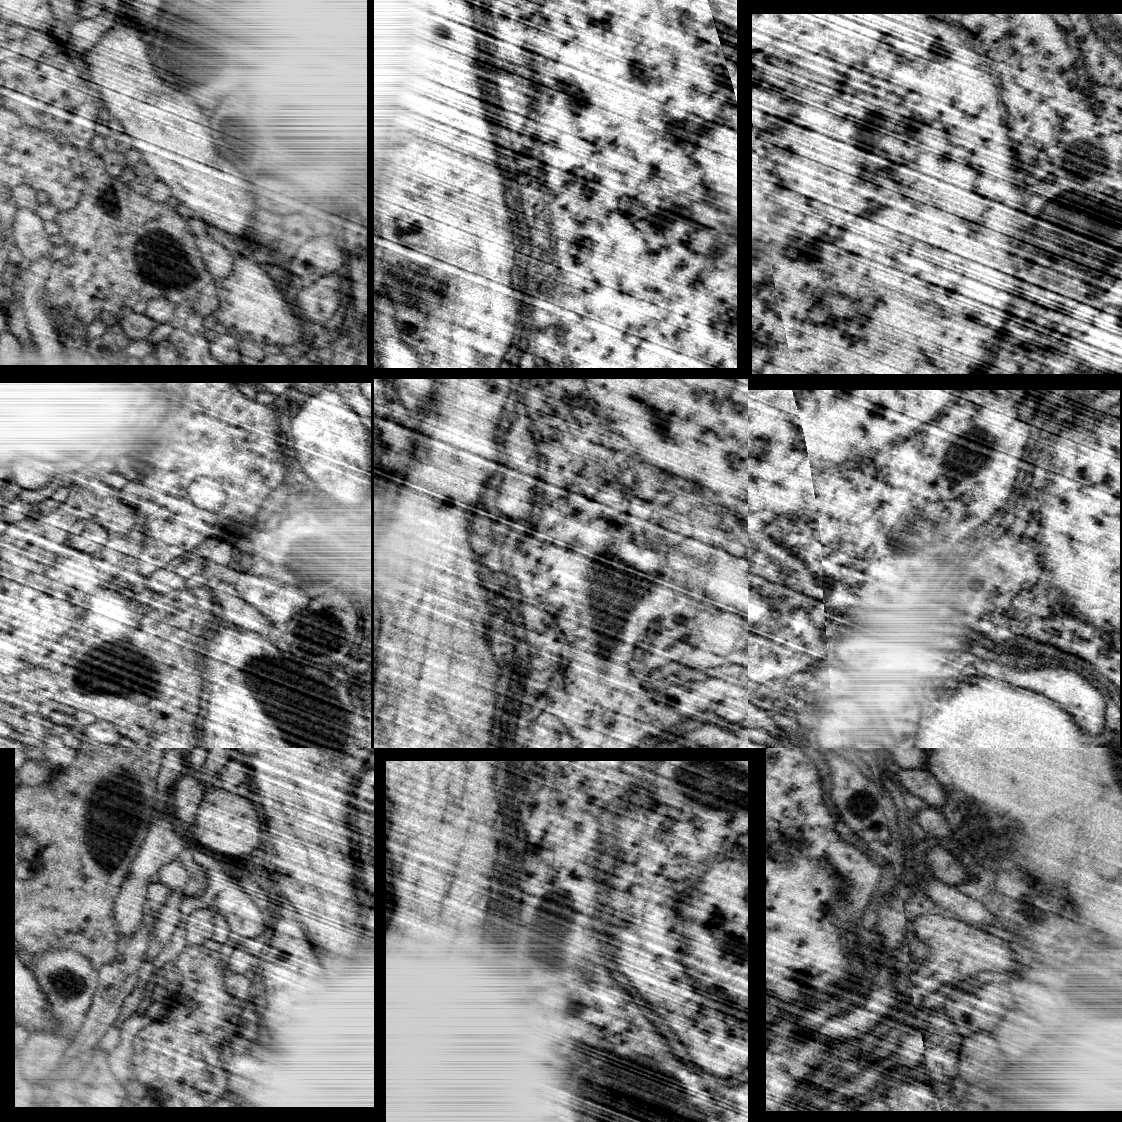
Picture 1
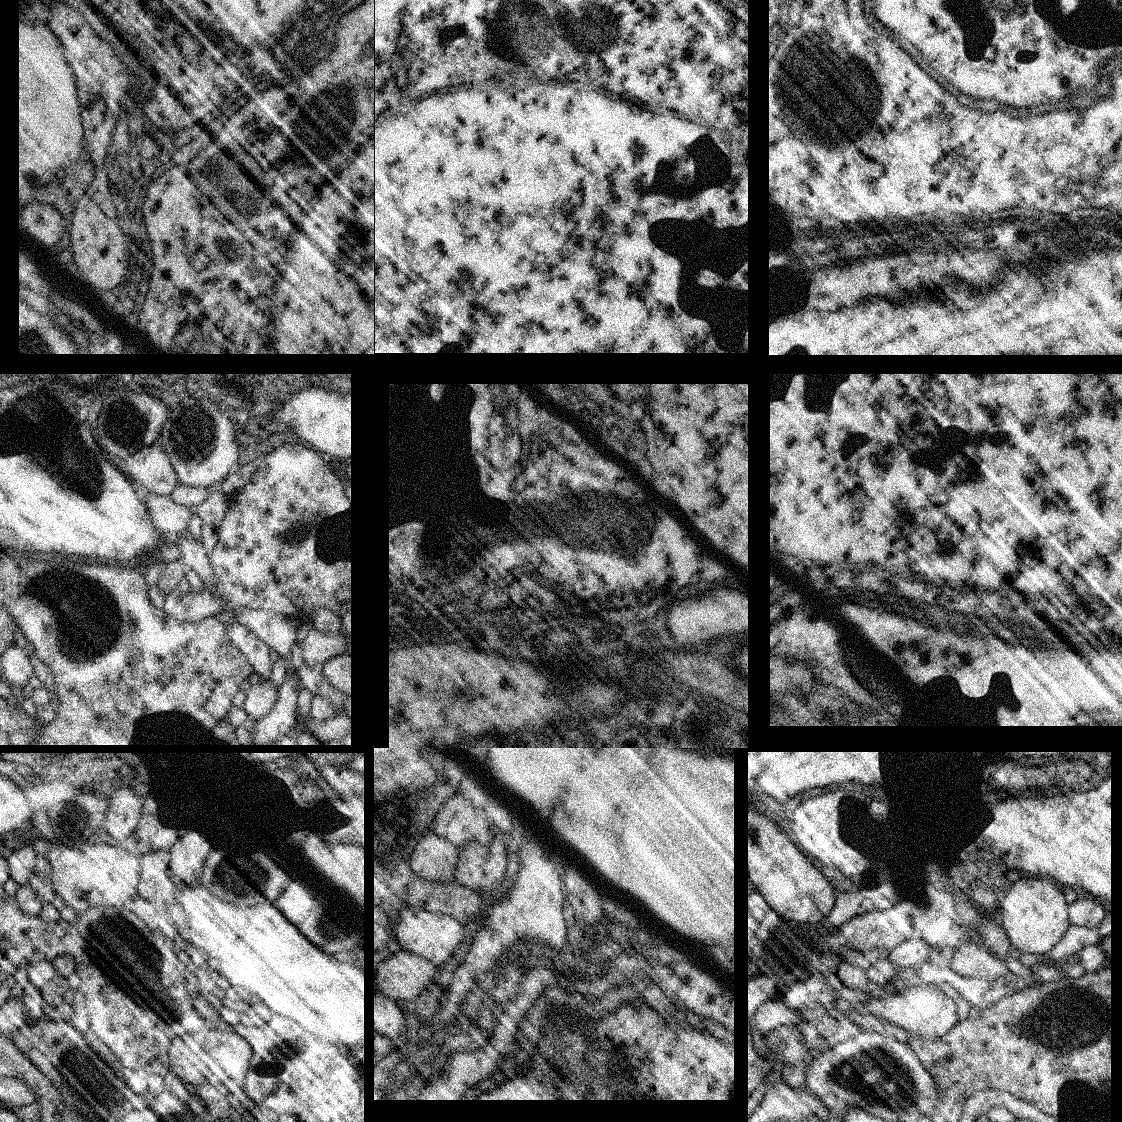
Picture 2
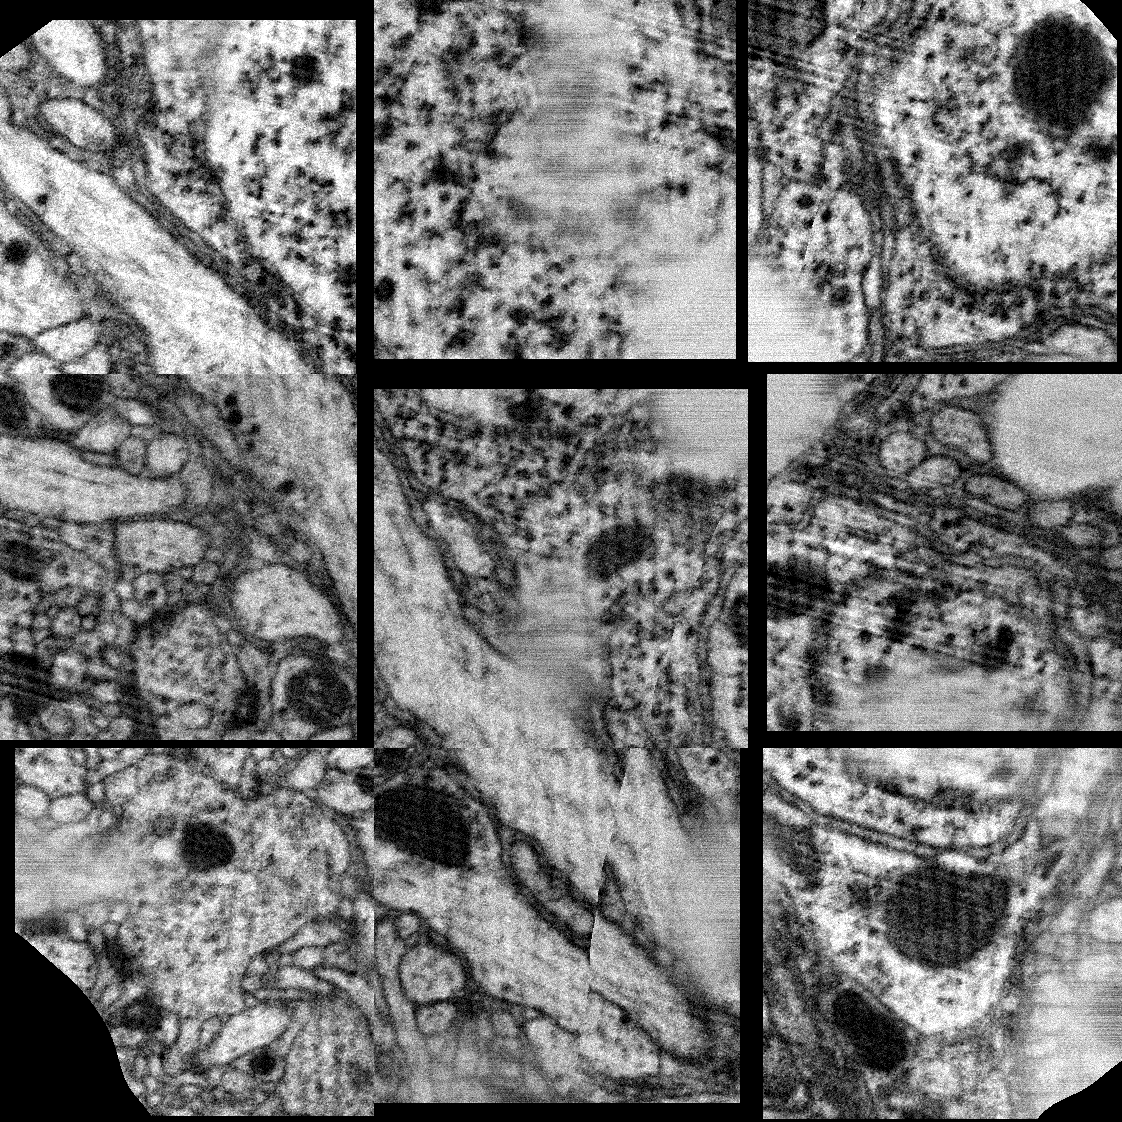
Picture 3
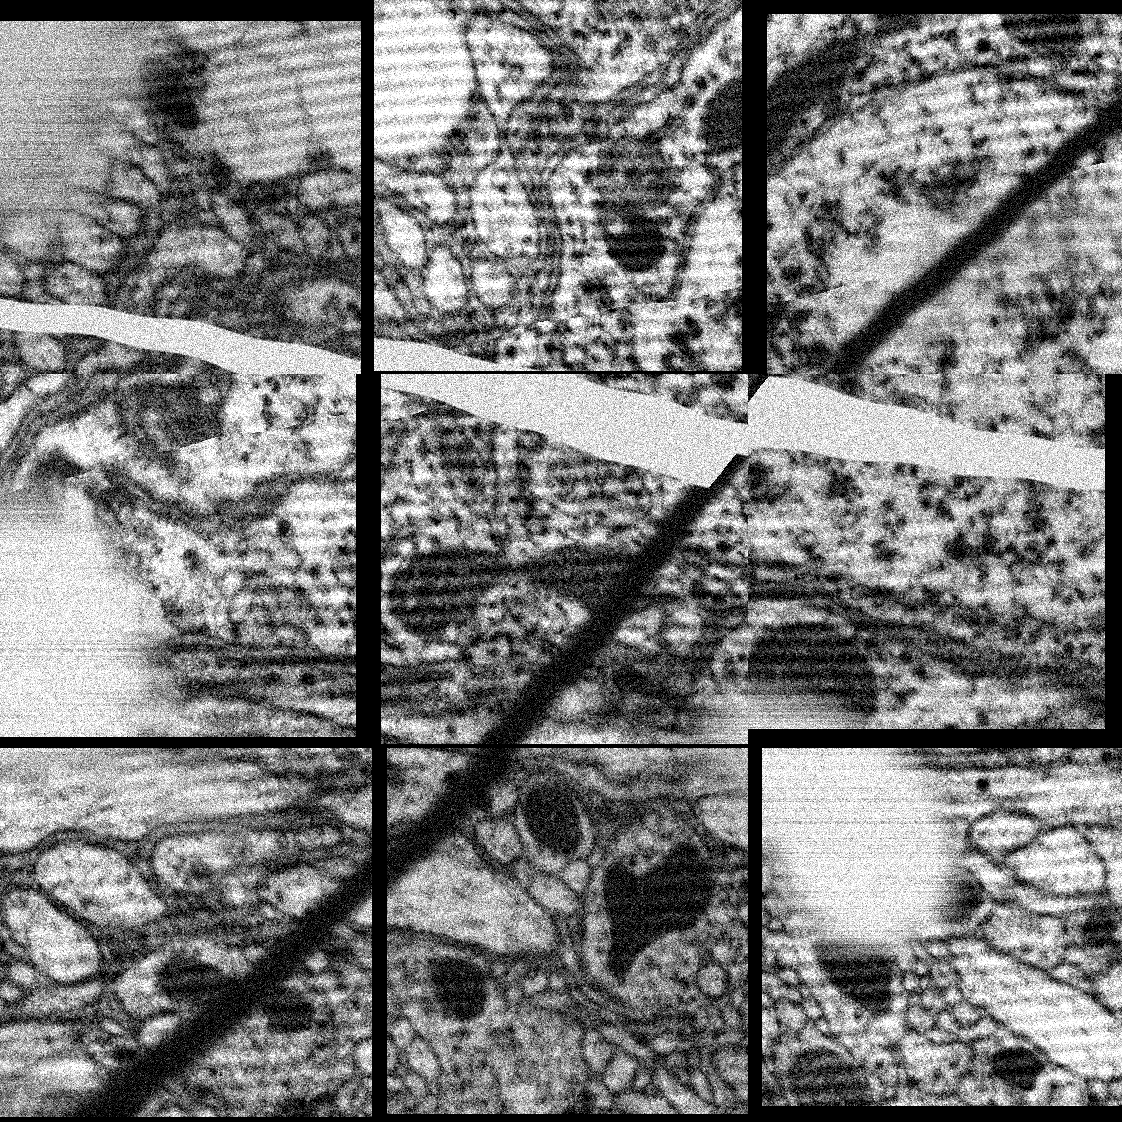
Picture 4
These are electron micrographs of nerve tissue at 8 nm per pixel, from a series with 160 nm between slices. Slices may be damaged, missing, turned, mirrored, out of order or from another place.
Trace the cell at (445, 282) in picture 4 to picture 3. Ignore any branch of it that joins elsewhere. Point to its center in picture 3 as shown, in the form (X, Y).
(935, 471)

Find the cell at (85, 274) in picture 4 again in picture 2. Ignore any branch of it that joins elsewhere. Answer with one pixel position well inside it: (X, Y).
(404, 976)

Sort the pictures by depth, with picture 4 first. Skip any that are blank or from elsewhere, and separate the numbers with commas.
4, 2, 1, 3

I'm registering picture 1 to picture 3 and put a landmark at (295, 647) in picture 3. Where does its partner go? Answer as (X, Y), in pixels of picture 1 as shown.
(326, 502)

